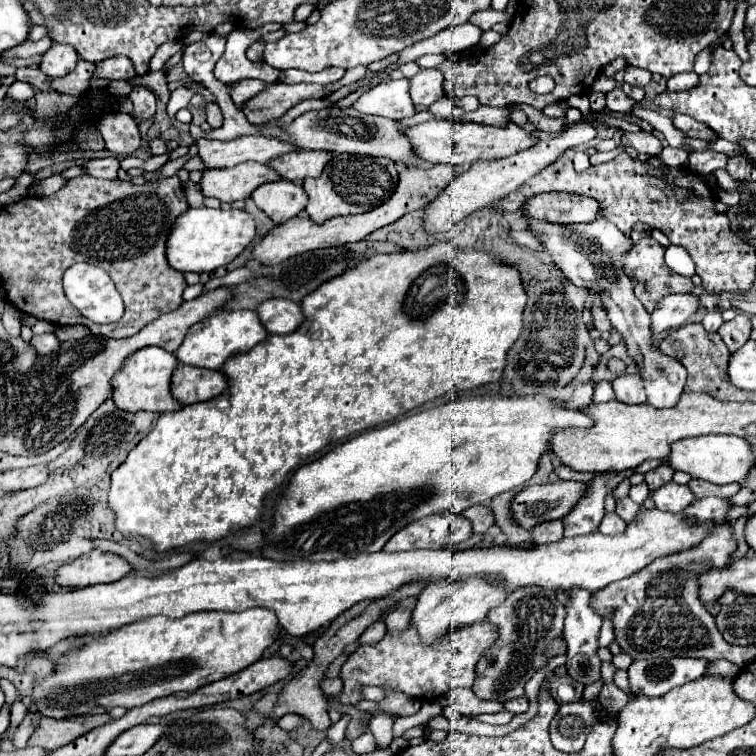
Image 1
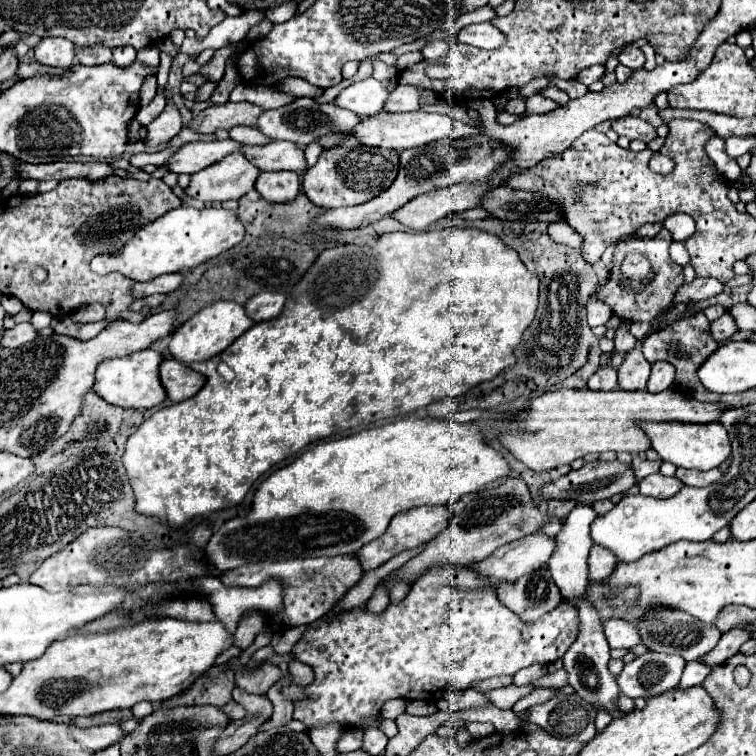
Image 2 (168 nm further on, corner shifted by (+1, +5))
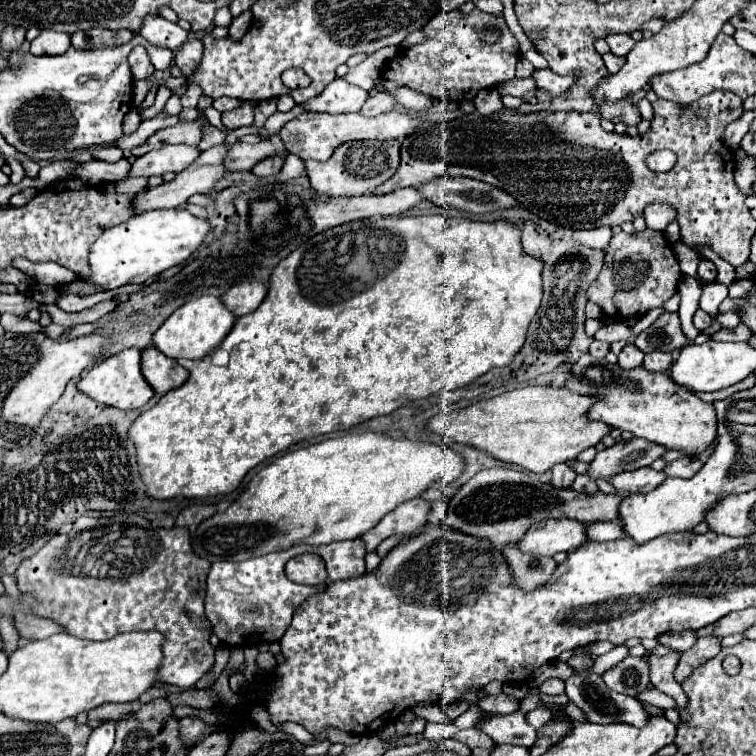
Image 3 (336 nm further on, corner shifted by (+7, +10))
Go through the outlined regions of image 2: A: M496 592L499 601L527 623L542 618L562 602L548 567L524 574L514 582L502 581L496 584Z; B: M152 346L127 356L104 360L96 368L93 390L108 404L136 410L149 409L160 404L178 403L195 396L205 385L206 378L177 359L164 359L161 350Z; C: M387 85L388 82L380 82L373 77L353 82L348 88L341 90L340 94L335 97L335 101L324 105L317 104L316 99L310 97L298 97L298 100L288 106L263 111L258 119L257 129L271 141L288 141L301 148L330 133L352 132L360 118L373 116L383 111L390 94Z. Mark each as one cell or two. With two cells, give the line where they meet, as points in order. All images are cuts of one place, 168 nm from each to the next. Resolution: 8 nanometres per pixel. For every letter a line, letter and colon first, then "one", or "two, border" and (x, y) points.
A: one
B: two, border (163, 358), (158, 365), (158, 378), (167, 401)
C: two, border (331, 103), (334, 103), (339, 108), (350, 110), (360, 117)

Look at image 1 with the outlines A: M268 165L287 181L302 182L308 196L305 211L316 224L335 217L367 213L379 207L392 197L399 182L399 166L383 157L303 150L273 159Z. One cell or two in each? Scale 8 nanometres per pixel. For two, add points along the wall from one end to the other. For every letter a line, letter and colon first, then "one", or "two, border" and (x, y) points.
A: two, border (333, 154), (323, 166), (319, 175), (306, 177), (300, 181)

